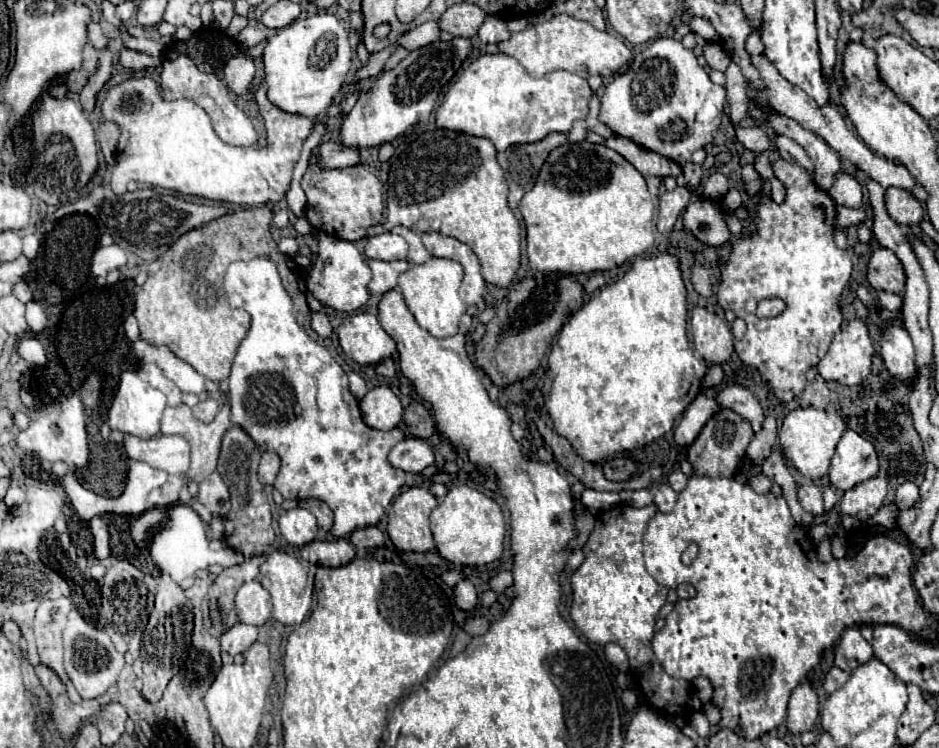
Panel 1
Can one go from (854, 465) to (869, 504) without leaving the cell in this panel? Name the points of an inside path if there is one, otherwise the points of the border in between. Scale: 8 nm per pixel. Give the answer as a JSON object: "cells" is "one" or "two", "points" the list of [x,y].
{"cells":"two","points":[[841,494],[851,490],[857,484],[866,482],[869,478],[874,478],[878,475]]}

